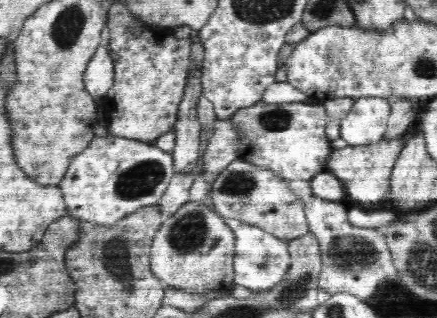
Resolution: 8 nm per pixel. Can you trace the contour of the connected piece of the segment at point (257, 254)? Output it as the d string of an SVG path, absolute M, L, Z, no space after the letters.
M223 218L235 236L234 282L253 292L266 292L287 275L292 266L288 240L282 240L255 225L237 219Z

